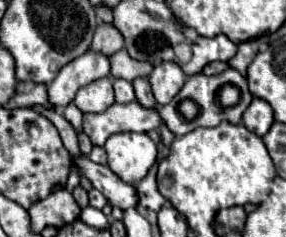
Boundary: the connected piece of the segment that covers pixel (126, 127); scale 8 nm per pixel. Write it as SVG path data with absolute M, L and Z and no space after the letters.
M137 101L127 105L113 103L103 113L87 113L83 115L83 131L91 139L93 145L103 147L107 137L115 133L147 133L159 125L161 117L157 111L143 109Z

